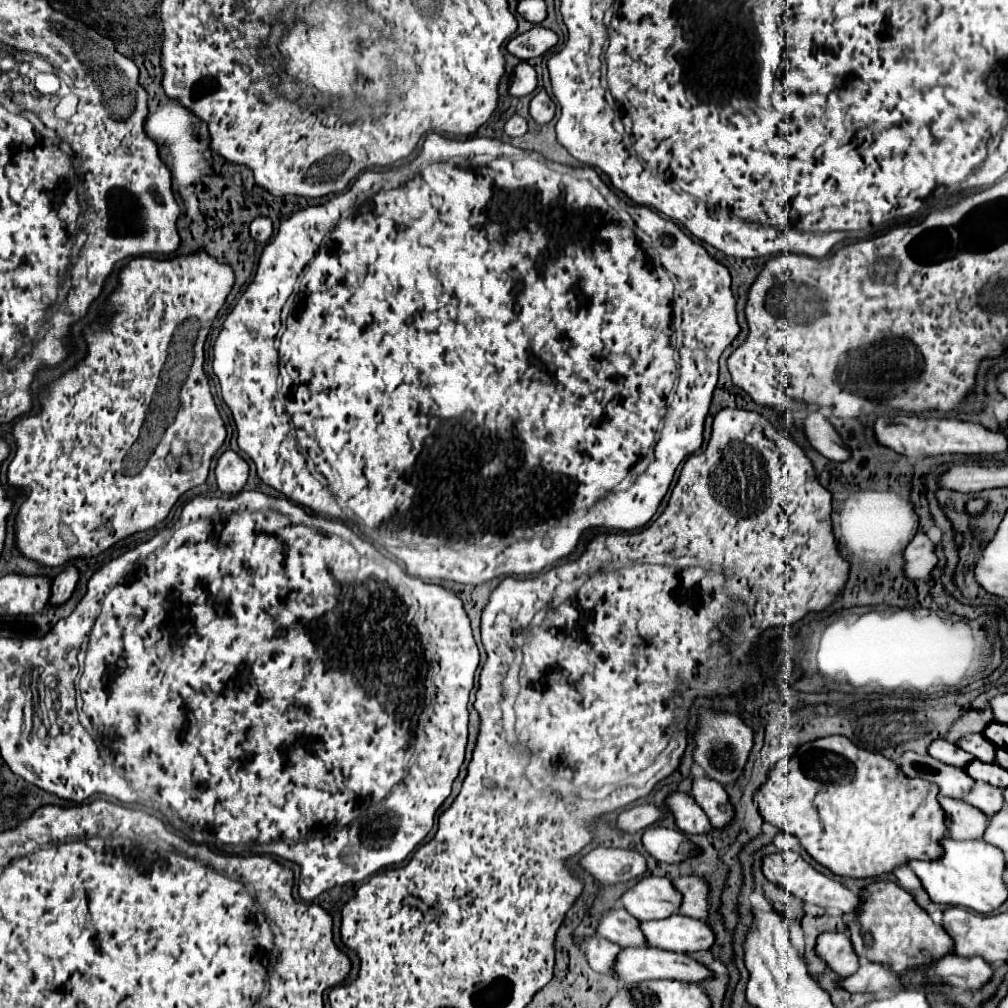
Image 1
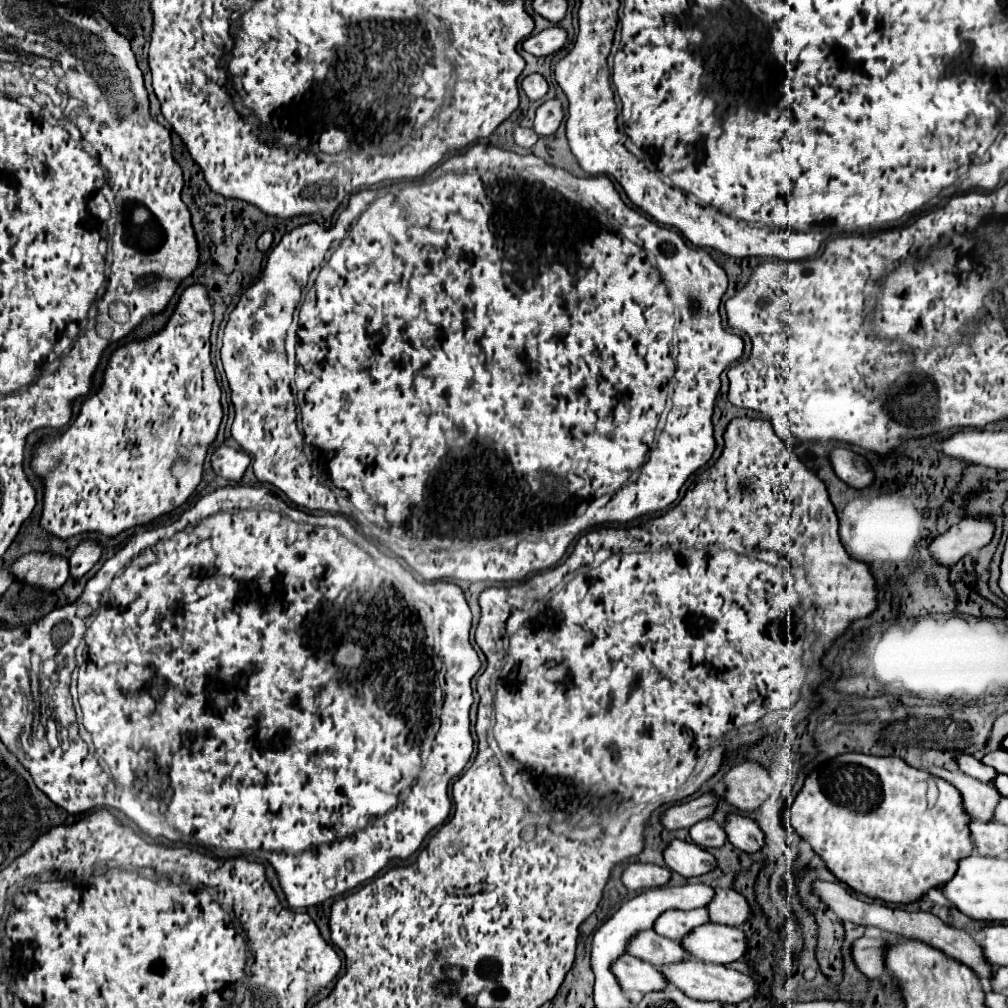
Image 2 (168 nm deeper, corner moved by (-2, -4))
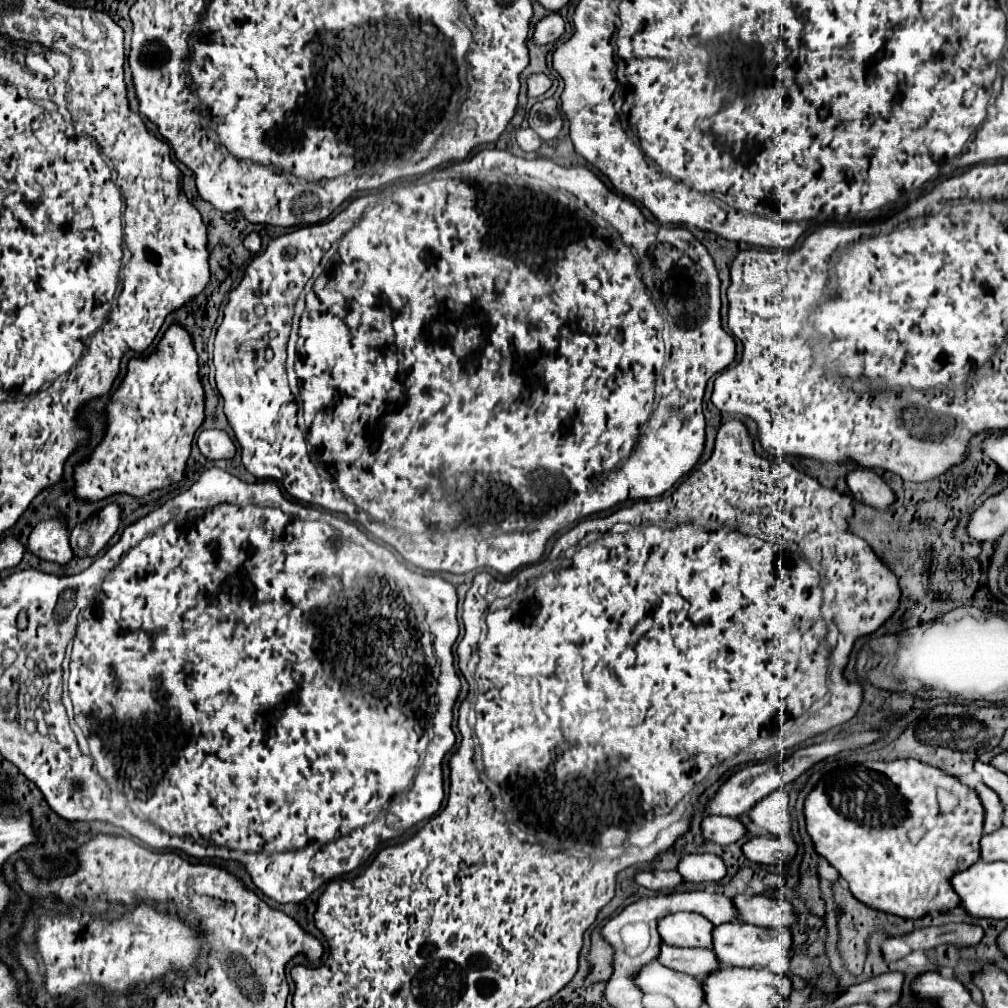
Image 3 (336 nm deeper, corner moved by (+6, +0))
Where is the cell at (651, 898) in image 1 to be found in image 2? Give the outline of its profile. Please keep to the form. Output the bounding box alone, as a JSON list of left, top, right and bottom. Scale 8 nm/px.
[654,908,710,940]

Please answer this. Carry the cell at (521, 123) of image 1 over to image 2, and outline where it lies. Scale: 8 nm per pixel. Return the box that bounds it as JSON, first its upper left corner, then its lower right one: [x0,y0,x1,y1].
[514,128,538,148]

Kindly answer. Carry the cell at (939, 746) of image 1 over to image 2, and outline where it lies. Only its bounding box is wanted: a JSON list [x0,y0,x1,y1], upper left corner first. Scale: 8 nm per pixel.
[958,756,998,786]

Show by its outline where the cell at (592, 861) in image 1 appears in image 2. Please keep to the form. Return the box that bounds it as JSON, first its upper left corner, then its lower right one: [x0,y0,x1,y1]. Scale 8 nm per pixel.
[622,864,672,890]

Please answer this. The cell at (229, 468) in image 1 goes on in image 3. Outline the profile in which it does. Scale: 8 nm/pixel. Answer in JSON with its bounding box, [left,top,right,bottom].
[198,430,236,460]

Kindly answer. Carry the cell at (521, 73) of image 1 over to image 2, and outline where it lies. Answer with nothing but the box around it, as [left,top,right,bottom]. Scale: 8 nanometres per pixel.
[522,74,548,102]

